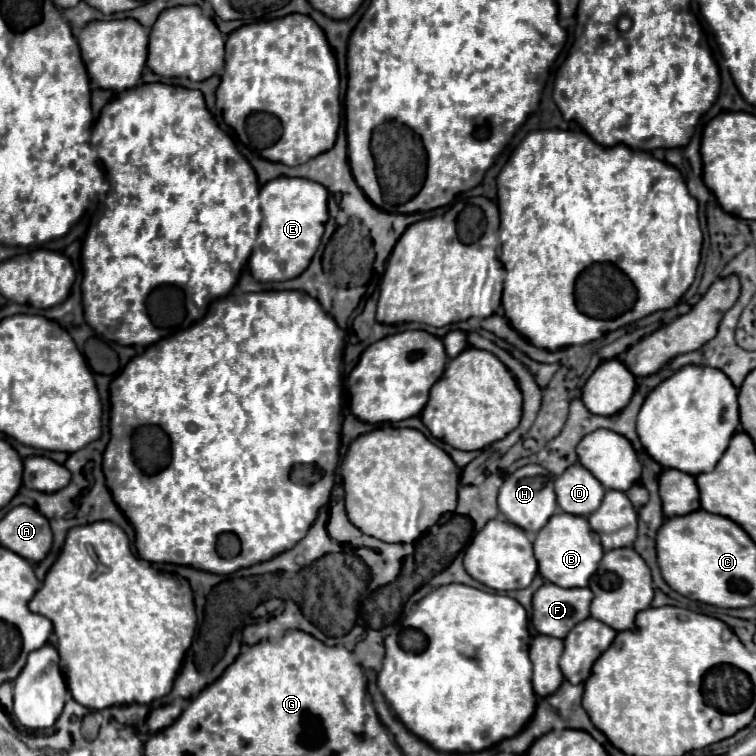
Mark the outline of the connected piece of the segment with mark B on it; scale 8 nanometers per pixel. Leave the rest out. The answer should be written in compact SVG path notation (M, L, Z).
M562 512L554 514L550 522L536 534L534 554L538 560L538 570L548 582L562 588L584 588L588 586L590 576L596 572L604 550L600 538L596 532L592 532L586 518Z

